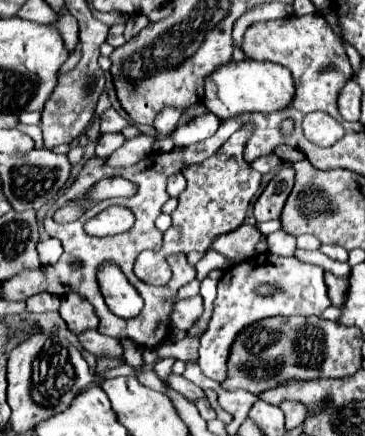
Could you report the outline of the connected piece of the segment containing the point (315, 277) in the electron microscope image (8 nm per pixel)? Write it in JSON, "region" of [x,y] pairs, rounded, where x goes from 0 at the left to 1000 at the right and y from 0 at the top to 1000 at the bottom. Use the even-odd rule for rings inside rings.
{"region":[[[748,580],[693,585],[688,594],[638,608],[616,622],[595,654],[595,686],[584,732],[573,755],[551,773],[545,800],[545,837],[556,860],[589,874],[611,874],[622,860],[622,819],[627,796],[644,768],[671,750],[710,732],[748,722],[879,722],[907,690],[896,686],[896,658],[885,644],[885,617],[868,608],[825,603],[808,589],[764,589]],[[710,654],[742,654],[759,667],[748,677],[710,677]]]}

